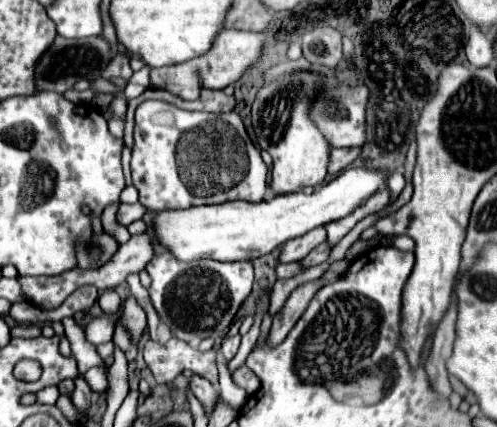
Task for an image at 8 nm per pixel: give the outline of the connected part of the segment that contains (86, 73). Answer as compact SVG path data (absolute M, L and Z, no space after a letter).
M57 36L35 66L37 90L55 90L55 92L63 94L65 90L73 88L73 84L81 78L93 82L93 80L101 78L101 72L109 64L109 60L111 60L111 52L109 52L109 44L105 42L103 36L83 38L83 40L67 40L63 36Z

